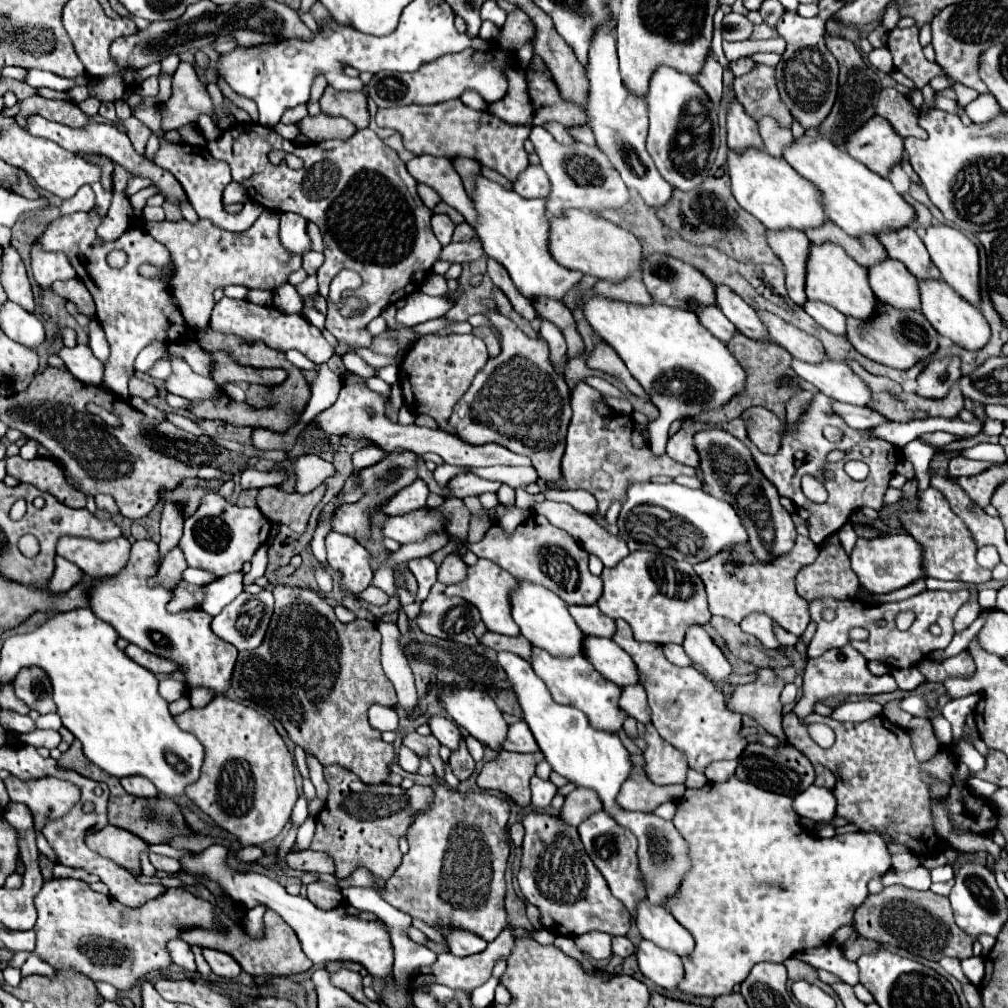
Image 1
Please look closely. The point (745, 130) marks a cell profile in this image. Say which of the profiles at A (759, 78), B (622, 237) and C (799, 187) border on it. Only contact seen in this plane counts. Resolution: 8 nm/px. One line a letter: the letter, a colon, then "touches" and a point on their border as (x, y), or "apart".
A: touches (744, 108)
B: apart
C: touches (747, 147)

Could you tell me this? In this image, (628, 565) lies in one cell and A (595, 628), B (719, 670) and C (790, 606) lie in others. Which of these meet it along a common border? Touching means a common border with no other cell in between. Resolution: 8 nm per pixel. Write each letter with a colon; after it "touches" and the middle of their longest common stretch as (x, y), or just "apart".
A: touches (604, 614)
B: touches (686, 629)
C: touches (704, 589)

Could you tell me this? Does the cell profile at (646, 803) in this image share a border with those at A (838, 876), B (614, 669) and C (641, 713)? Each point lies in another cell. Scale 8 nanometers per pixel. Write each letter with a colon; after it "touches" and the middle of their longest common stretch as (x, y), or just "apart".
A: touches (681, 795)
B: apart
C: apart

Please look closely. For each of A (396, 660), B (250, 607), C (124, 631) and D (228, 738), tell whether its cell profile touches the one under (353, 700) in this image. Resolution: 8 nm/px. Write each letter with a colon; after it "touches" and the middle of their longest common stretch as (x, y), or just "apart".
A: touches (382, 666)
B: touches (267, 627)
C: touches (232, 671)
D: touches (239, 700)

